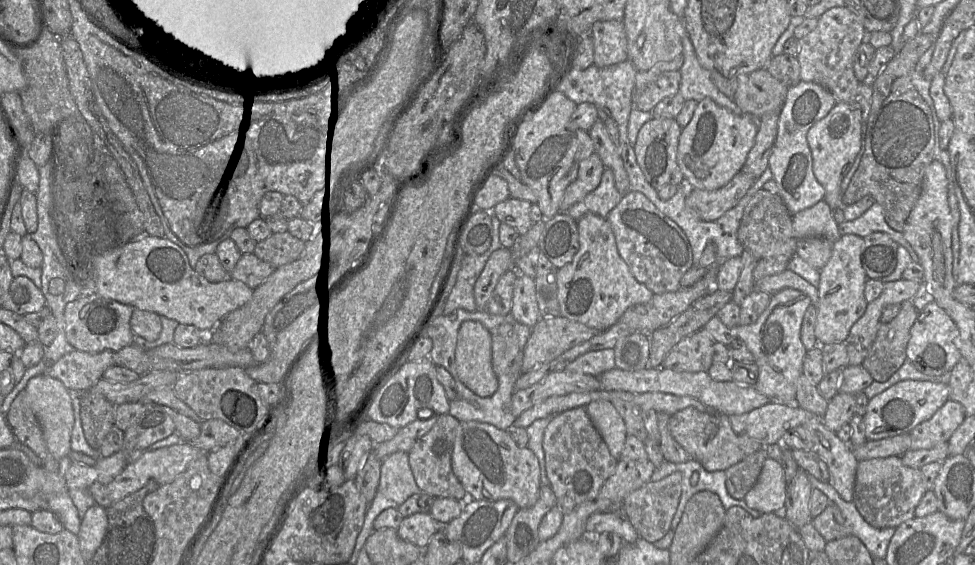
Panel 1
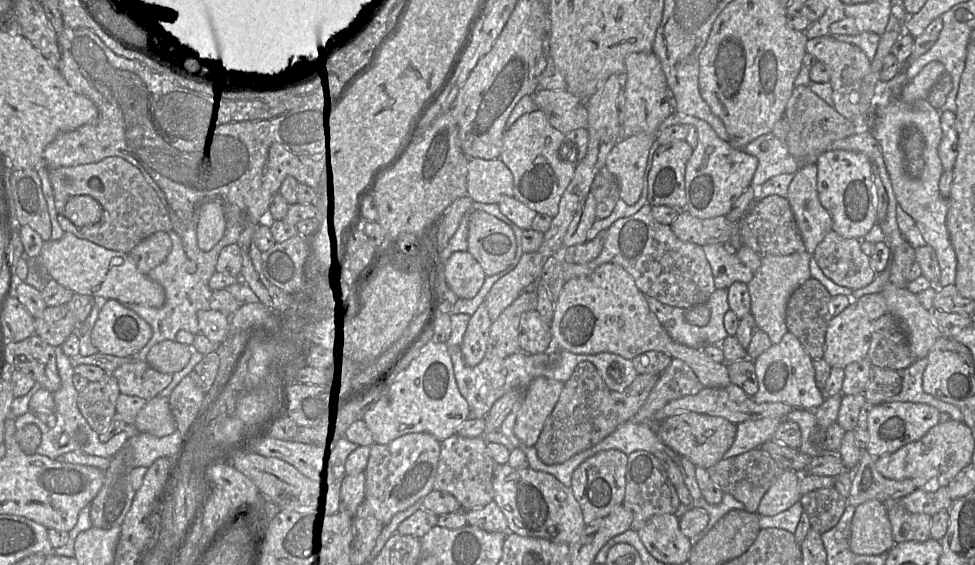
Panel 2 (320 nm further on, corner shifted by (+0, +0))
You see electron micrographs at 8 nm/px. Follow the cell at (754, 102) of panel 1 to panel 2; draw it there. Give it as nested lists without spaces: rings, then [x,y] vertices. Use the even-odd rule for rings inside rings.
[[[809,85],[795,86],[782,117],[775,123],[772,133],[788,148],[800,164],[816,163],[818,157],[838,140],[854,135],[863,125],[853,123],[840,115],[834,107],[818,97]]]

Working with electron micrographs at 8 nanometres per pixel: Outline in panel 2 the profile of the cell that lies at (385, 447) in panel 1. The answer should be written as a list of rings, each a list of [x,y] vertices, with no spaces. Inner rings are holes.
[[[425,432],[410,433],[393,440],[389,444],[376,444],[370,447],[366,468],[367,501],[372,506],[372,513],[385,526],[398,512],[404,511],[434,490],[440,456],[440,441]]]

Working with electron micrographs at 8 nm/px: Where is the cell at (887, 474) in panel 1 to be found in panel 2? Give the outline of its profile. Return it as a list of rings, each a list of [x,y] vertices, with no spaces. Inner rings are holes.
[[[900,500],[884,501],[895,543],[924,542],[931,538],[931,516],[907,511]]]

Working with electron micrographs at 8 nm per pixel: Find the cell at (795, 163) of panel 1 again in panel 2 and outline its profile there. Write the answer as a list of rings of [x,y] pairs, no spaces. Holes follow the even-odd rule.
[[[816,163],[802,165],[794,174],[787,197],[805,249],[811,255],[833,229],[832,217],[818,198],[817,173]]]

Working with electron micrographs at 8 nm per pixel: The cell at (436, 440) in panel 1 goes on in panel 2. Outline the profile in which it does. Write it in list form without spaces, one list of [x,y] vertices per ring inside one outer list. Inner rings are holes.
[[[454,434],[440,441],[434,490],[453,495],[464,511],[483,508],[494,501],[493,477],[496,466],[482,437],[467,438]]]

